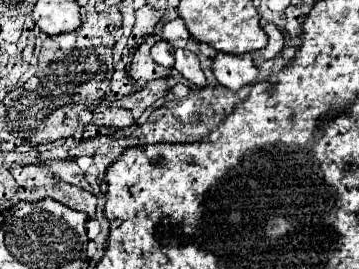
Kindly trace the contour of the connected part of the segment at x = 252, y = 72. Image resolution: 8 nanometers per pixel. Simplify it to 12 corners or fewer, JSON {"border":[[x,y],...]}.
{"border":[[218,53],[212,71],[230,91],[258,79],[252,55]]}

